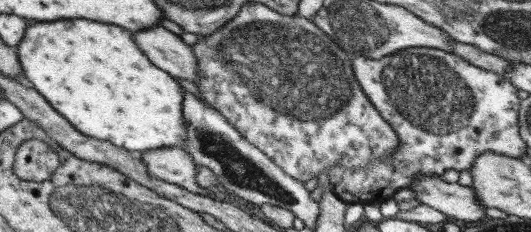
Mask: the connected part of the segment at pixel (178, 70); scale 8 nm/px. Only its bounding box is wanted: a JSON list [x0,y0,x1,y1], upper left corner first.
[134,25,197,84]

